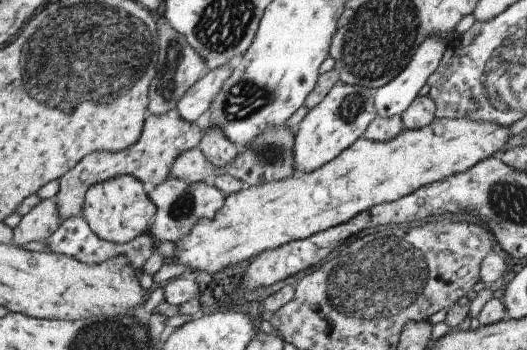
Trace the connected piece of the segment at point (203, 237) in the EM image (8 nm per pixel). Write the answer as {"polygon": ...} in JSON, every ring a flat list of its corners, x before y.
{"polygon":[[436,117,427,126,420,129,403,129,395,138,388,141,372,141,359,137,349,148,337,158,320,166,312,173,295,172,289,178,271,181,262,185,246,187,231,193,224,200,223,206,213,219,202,218,193,230,176,242,177,252,172,258,164,258,164,262,173,262,191,266,187,274,203,272,213,274,241,261,249,262,263,251,268,251,288,242,304,239,311,234,323,232,331,226,351,220,363,210,369,210,383,202,393,202,412,192,433,184,435,181,464,173,478,162,493,157,497,150,505,148,509,140,510,128,491,121,476,121,472,118,448,119]]}

